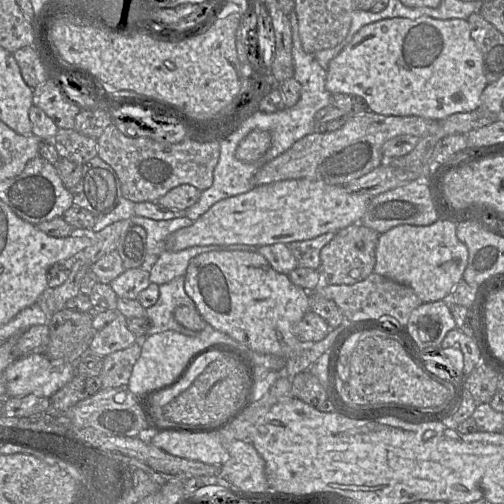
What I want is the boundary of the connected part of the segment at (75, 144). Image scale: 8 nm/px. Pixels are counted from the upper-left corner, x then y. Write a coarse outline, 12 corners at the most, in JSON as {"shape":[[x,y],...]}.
{"shape":[[59,128],[60,157],[83,165],[98,156],[97,140]]}

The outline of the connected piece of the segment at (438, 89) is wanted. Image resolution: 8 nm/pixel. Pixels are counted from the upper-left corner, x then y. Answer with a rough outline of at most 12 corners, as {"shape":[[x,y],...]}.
{"shape":[[464,19],[364,25],[326,71],[371,112],[444,120],[488,82]]}

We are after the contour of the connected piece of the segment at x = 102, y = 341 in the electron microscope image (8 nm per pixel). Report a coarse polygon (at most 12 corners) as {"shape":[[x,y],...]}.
{"shape":[[119,312],[95,333],[88,352],[105,357],[134,344]]}

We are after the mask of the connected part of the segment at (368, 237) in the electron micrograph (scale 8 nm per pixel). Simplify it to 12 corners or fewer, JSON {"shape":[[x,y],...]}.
{"shape":[[360,223],[320,252],[322,283],[352,285],[374,271],[379,235]]}

